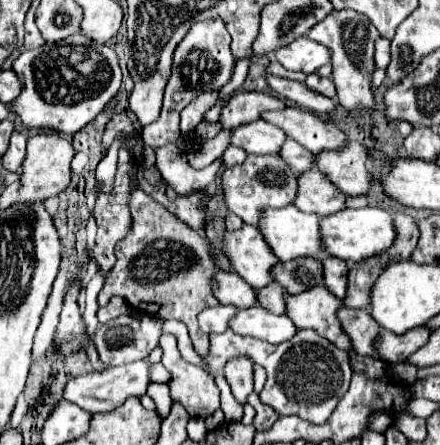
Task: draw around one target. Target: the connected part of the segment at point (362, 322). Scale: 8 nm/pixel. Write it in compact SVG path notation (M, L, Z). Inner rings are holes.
M342 307L338 311L338 317L342 321L344 331L350 335L356 353L362 357L380 359L378 351L374 351L374 339L378 339L378 331L382 327L378 327L378 323L374 323L374 319L370 319L370 313L364 309Z

